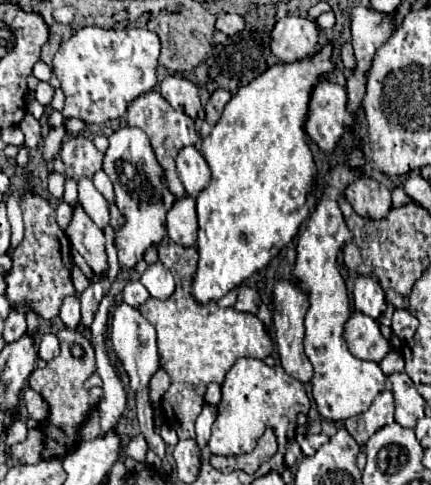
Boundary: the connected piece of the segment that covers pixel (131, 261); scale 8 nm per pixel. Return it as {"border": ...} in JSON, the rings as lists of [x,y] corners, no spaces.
{"border":[[[121,127],[109,137],[109,147],[103,159],[103,171],[109,175],[115,187],[115,203],[125,215],[125,225],[115,233],[119,263],[133,269],[135,263],[143,259],[145,249],[153,243],[159,243],[165,237],[165,215],[175,203],[175,197],[167,189],[163,167],[157,163],[147,135],[137,127]]]}

